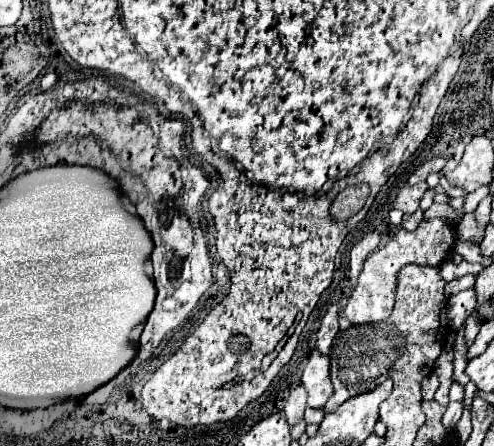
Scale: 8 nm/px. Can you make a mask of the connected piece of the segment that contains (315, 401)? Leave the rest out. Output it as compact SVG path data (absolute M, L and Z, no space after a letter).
M317 349L311 351L309 363L301 375L301 383L309 393L309 407L323 407L333 395L329 365L331 359L327 355L321 355Z

